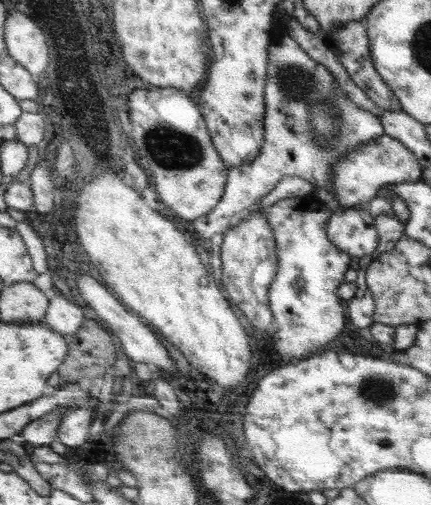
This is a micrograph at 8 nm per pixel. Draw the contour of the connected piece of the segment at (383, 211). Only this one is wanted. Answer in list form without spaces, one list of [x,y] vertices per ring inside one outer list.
[[[370,199],[368,201],[368,209],[366,209],[372,217],[374,223],[374,231],[376,231],[376,249],[370,255],[362,255],[360,259],[354,261],[356,267],[356,293],[352,299],[348,299],[344,303],[346,307],[346,315],[350,319],[350,323],[358,329],[366,329],[374,323],[374,299],[372,293],[368,293],[366,287],[366,267],[384,251],[390,251],[396,247],[396,241],[404,235],[404,227],[402,223],[398,223],[396,215],[392,215],[390,205],[386,203],[386,199]]]

